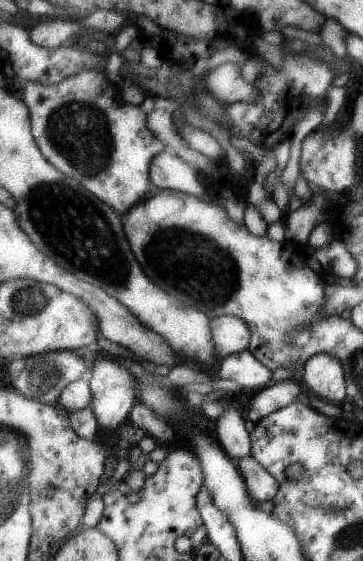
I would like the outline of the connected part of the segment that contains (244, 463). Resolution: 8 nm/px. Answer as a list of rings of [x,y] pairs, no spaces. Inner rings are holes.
[[[252,455],[239,460],[239,464],[251,496],[259,503],[276,501],[280,490],[278,475],[273,475],[269,470],[266,470],[265,466],[257,462]]]

